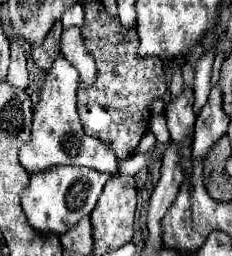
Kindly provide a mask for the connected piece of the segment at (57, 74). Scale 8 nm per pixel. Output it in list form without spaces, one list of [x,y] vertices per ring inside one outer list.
[[[59,54],[49,68],[45,76],[45,84],[39,94],[39,102],[33,110],[33,126],[31,126],[31,138],[29,142],[19,150],[19,162],[23,168],[33,174],[33,172],[43,172],[51,166],[59,164],[71,164],[71,166],[87,166],[99,172],[109,172],[117,174],[117,156],[111,146],[107,146],[103,140],[93,138],[85,134],[79,116],[77,116],[77,80],[79,74],[73,68],[73,64]]]

